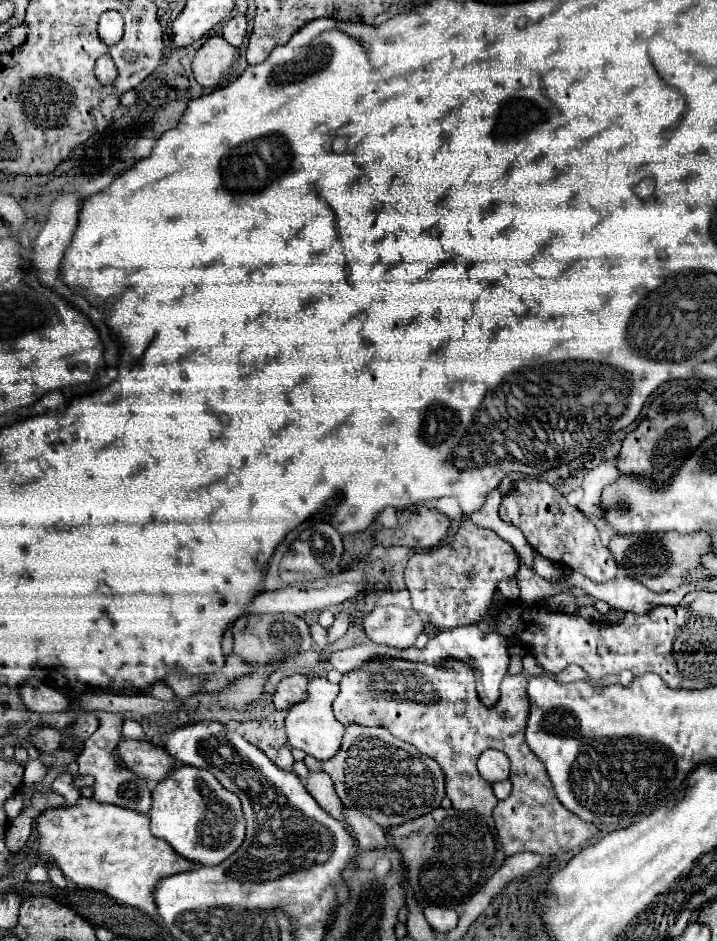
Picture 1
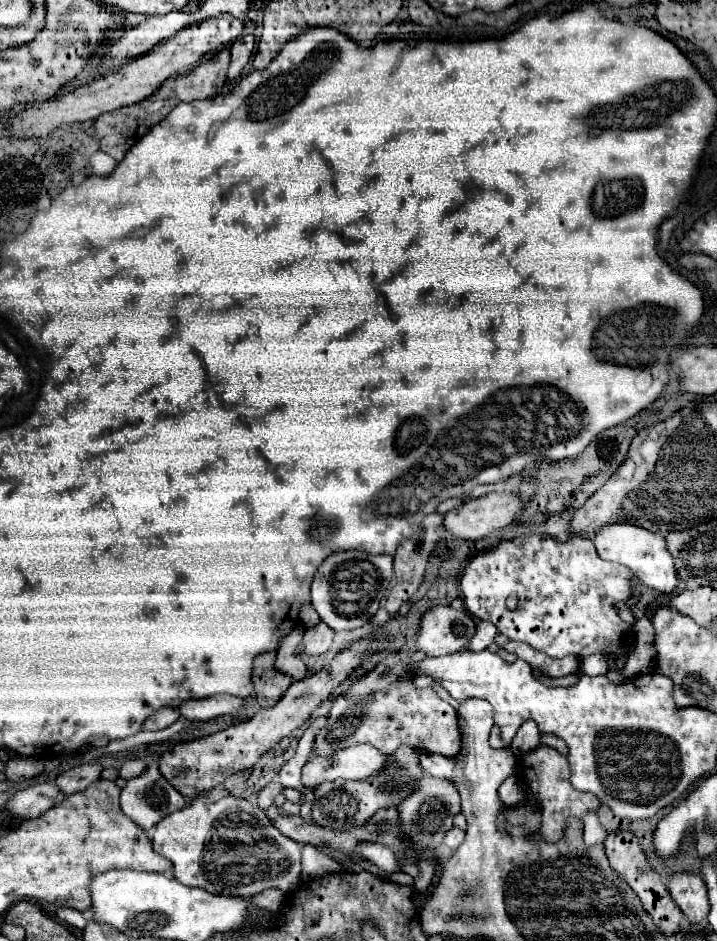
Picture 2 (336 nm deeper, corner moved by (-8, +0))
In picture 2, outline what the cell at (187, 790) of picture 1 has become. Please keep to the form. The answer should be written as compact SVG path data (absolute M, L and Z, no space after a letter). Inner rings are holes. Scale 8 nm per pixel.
M205 796L195 798L185 810L169 814L155 826L151 836L153 850L173 862L173 878L191 888L203 888L217 896L253 896L265 888L279 888L283 894L295 890L301 874L301 848L295 840L285 838L255 804L225 796L219 802L209 802Z

